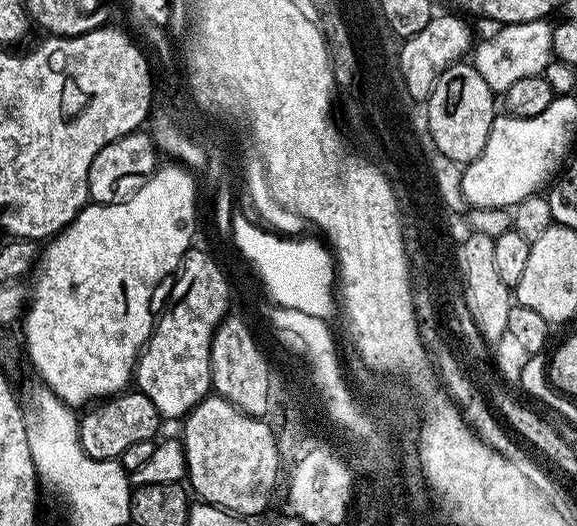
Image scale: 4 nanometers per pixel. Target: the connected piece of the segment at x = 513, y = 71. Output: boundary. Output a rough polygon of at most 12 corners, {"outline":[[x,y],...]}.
{"outline":[[549,19],[501,25],[474,65],[505,94],[553,59]]}

